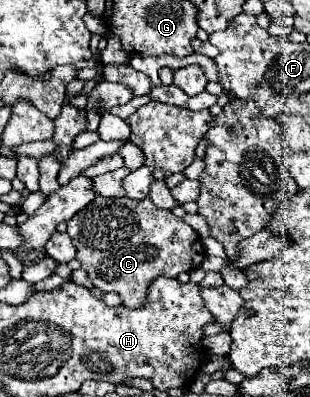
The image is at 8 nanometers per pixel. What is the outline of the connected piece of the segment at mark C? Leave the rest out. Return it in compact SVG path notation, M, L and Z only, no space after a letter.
M97 197L93 199L85 209L75 213L75 217L67 223L67 233L73 239L73 245L77 247L77 261L81 263L81 269L91 279L93 287L101 291L115 291L123 299L123 305L135 309L145 303L145 293L151 281L157 277L177 277L181 271L197 269L203 259L203 245L199 241L199 235L193 227L189 227L183 219L175 217L167 209L157 209L149 197L141 201L131 201L129 197Z

